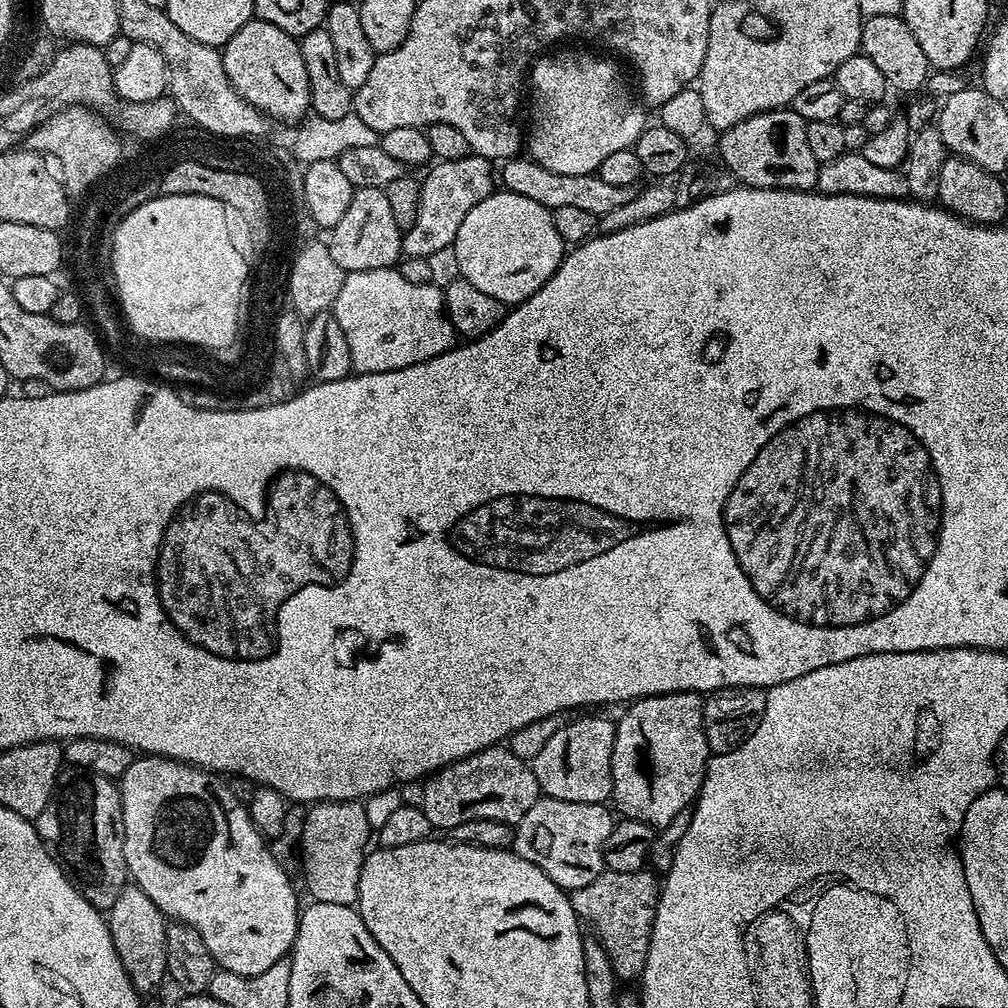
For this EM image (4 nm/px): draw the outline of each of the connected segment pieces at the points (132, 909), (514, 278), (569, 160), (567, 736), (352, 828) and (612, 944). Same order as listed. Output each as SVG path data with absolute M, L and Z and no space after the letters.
M129 883L118 894L118 900L112 908L107 909L106 919L108 929L114 942L114 950L120 956L120 961L128 976L132 979L132 985L141 994L152 992L163 980L166 980L168 971L168 951L166 950L166 930L168 924L163 912L150 898L137 886Z
M497 190L462 218L450 252L456 255L463 280L490 298L515 306L533 296L556 273L564 261L566 245L558 230L554 230L549 209L534 202L534 198Z
M553 51L553 52L552 52L552 53L551 53L551 54L544 54L544 55L541 55L541 56L540 56L540 57L539 57L539 59L537 59L537 60L536 60L536 61L535 61L535 63L533 63L533 65L532 65L532 67L531 67L531 69L530 69L530 88L533 88L533 90L534 90L534 91L536 91L536 97L534 97L534 98L533 98L533 100L532 100L532 125L530 125L530 126L529 126L529 128L528 128L528 125L527 125L527 128L526 128L526 152L527 152L527 155L528 155L528 156L529 156L529 157L531 157L531 159L533 159L533 160L535 160L535 161L536 161L536 163L537 163L537 164L541 164L541 165L542 165L542 166L546 166L546 170L554 170L554 174L578 174L578 175L579 175L579 176L581 176L581 175L582 175L582 174L593 174L593 173L595 173L595 171L596 171L596 168L597 168L597 167L598 167L598 166L602 166L602 162L603 162L603 160L604 160L604 159L606 159L606 157L607 157L607 156L609 156L609 154L615 154L615 152L616 152L616 151L618 151L618 150L626 150L626 149L627 149L627 148L632 148L632 147L633 147L633 145L635 145L635 143L636 143L636 140L637 140L637 138L639 138L639 136L641 136L641 134L643 134L643 132L644 132L644 129L645 129L645 127L646 127L646 121L644 121L644 112L643 112L643 110L644 110L644 111L645 111L645 109L644 109L644 108L643 108L643 107L641 107L641 105L640 105L640 104L639 104L639 103L638 103L638 100L637 100L637 97L636 97L636 96L635 96L635 95L634 95L634 92L633 92L633 96L634 96L634 97L632 97L632 92L631 92L631 90L630 90L630 89L628 89L628 84L627 84L627 82L626 82L626 81L624 81L624 76L623 76L623 74L622 74L622 73L620 73L620 72L619 72L619 70L618 70L618 69L616 69L616 68L615 68L615 66L614 66L614 65L612 65L612 64L611 64L611 62L612 62L612 63L613 63L613 61L612 61L612 60L611 60L611 59L608 59L608 60L609 60L609 61L608 61L608 60L603 60L603 58L602 58L602 57L600 57L600 56L595 56L595 54L594 54L594 53L592 53L592 52L556 52L556 53L555 53L555 52L556 52L556 51Z
M580 714L569 724L561 723L538 750L530 762L533 774L545 796L553 796L566 802L590 802L602 804L612 800L612 751L616 725L604 716Z
M321 800L307 809L304 817L304 833L299 842L302 861L302 881L308 887L313 901L338 903L340 906L355 905L360 899L358 882L362 874L364 857L369 851L368 812L363 803L354 800Z
M605 870L601 872L598 878L594 878L594 882L590 882L590 886L577 888L570 896L572 909L576 911L577 917L587 927L589 924L596 931L593 932L595 939L599 940L606 950L612 968L621 981L632 980L635 976L637 979L644 970L646 954L652 937L652 923L656 917L656 902L660 898L660 889L662 887L661 881L659 879L655 880L651 874L653 875L648 870L639 872L610 872Z

